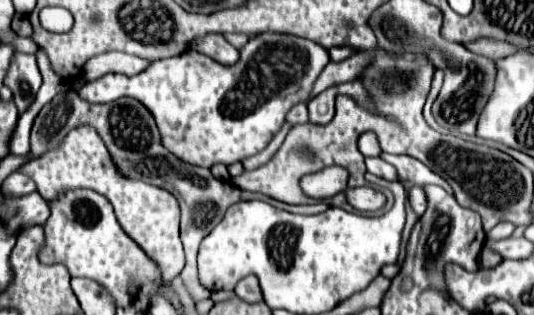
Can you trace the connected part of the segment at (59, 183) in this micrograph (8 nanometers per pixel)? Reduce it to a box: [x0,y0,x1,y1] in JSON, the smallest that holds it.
[23,127,185,283]

